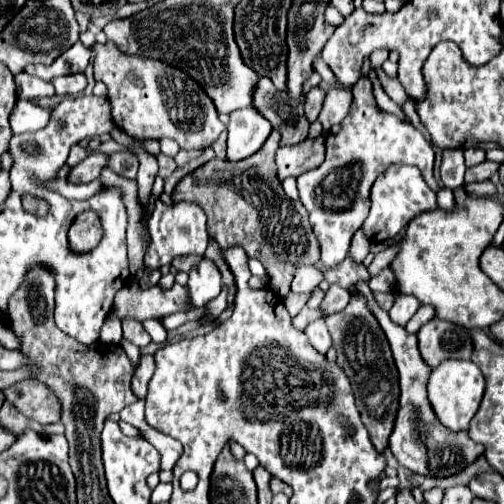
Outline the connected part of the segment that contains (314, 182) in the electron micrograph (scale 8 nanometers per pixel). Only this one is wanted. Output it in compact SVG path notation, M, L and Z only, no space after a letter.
M360 78L352 86L352 106L348 116L344 122L332 126L326 136L326 160L298 178L300 202L310 214L312 230L322 246L320 260L326 268L334 268L346 258L354 232L368 216L370 188L374 180L394 164L418 166L426 184L432 190L438 190L432 174L434 150L430 142L410 122L384 112L374 100L372 82Z

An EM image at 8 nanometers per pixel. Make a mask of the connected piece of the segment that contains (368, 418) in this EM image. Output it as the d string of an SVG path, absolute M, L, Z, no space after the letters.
M362 296L352 298L342 312L328 314L326 324L334 348L338 350L338 364L346 370L352 390L356 394L356 406L360 410L362 422L368 428L376 450L384 452L388 448L388 438L394 430L394 418L398 414L398 398L400 398L398 372L392 360L388 340Z

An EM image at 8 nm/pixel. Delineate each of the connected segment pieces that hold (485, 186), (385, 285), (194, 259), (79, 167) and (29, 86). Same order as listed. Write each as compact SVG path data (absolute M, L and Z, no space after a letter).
M490 180L484 182L472 182L472 184L464 184L464 190L472 196L494 196L496 194L496 186Z
M386 268L386 270L382 270L378 276L374 276L374 278L370 278L370 288L374 290L374 292L392 292L394 290L394 274L392 274L392 270L390 268Z
M199 255L176 257L172 261L172 266L174 266L178 271L188 273L193 267L199 264L201 259L202 256Z
M92 152L86 160L82 160L80 164L76 164L76 166L70 170L68 180L74 182L74 184L90 182L90 180L94 180L96 176L100 176L100 172L102 172L102 168L106 168L106 164L108 164L108 154Z
M20 72L16 78L16 86L18 86L18 98L40 98L40 96L54 96L54 88L50 82L44 82L40 78L34 78L26 72Z

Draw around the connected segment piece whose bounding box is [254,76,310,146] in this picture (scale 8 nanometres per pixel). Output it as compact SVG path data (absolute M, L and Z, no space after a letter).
M260 76L254 88L254 108L280 132L280 146L298 144L308 136L310 122L306 120L304 104L290 98L288 92L276 90L266 76Z

